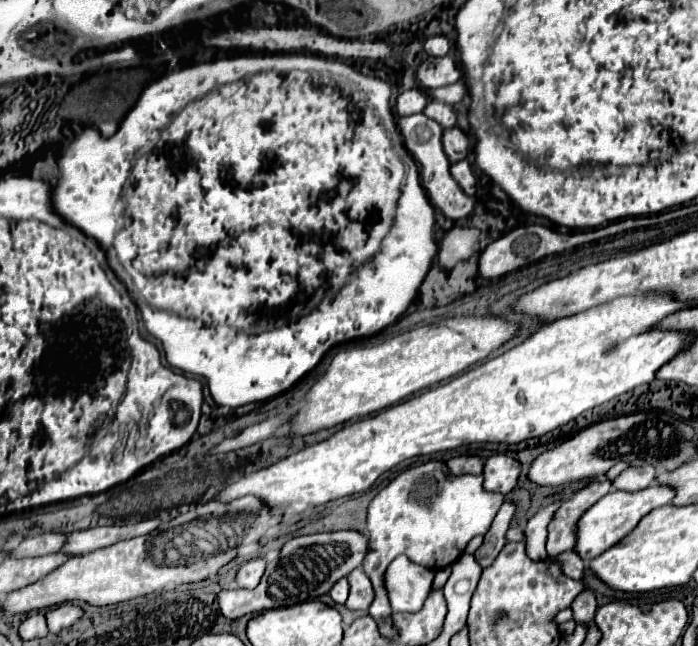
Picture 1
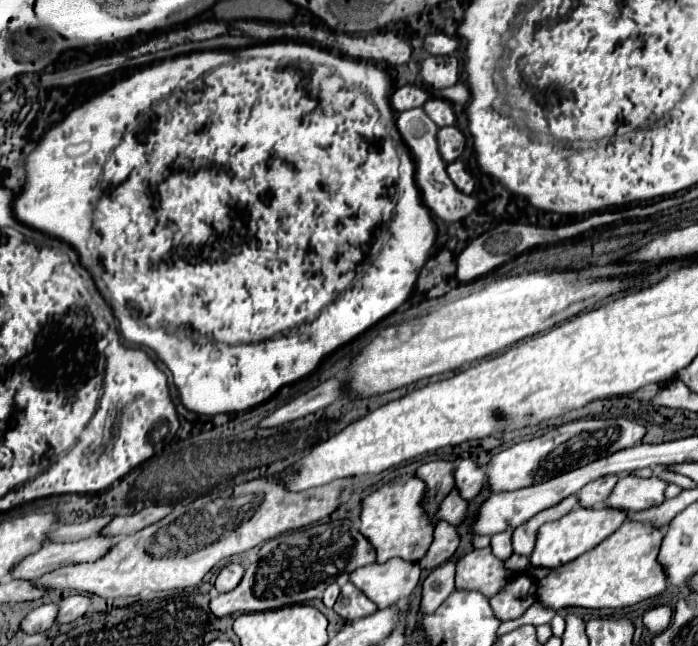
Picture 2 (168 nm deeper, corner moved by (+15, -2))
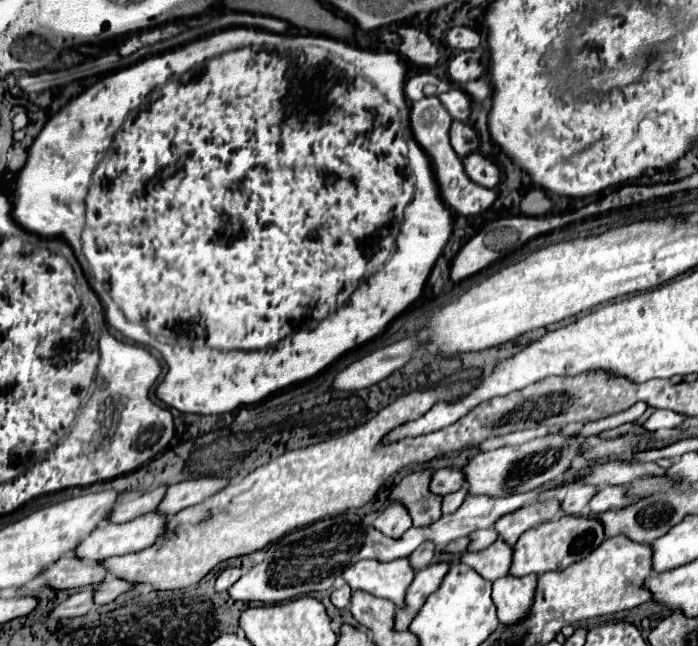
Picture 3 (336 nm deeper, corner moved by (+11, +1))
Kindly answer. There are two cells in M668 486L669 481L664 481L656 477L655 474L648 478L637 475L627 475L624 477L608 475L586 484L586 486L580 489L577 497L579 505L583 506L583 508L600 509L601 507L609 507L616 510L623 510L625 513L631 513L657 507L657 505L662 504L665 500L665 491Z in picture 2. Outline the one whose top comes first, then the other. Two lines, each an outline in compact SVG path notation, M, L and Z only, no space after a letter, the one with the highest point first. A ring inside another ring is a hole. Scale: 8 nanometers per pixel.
M655 474L648 478L637 475L619 477L603 507L623 510L625 513L657 507L664 502L668 486L669 481L664 481Z
M608 475L603 478L597 478L592 483L580 489L578 492L579 505L583 508L601 508L604 501L611 495L613 488L617 484L619 476Z

